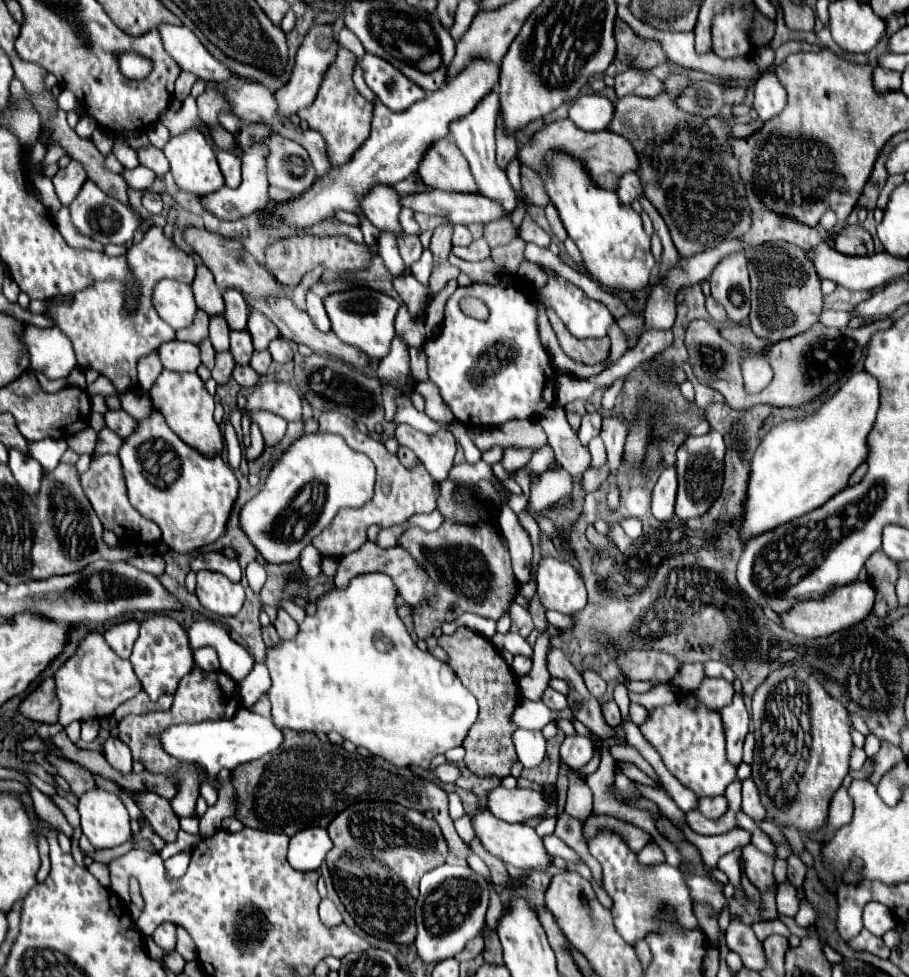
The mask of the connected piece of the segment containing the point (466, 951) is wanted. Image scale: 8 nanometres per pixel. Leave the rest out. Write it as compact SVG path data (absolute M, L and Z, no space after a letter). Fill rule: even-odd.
M476 937L476 939L472 939L470 943L466 943L466 947L456 955L456 959L458 959L458 961L474 959L474 957L478 957L478 955L482 953L482 949L484 949L484 939L482 939L482 937Z

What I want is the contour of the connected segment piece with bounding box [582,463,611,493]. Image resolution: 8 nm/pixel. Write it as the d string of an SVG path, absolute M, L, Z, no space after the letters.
M605 463L602 467L606 467L607 469L604 469L601 471L601 468L599 471L593 468L589 468L587 471L585 471L583 475L582 480L582 487L586 493L593 492L597 490L600 485L606 481L610 481L610 470L608 467L608 464Z

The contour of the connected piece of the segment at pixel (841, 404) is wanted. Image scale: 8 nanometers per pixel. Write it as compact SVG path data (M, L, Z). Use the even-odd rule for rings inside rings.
M866 371L854 373L836 395L822 403L814 415L776 425L756 449L742 535L746 539L784 525L822 507L830 497L848 487L850 475L868 461L868 433L880 403L878 379Z

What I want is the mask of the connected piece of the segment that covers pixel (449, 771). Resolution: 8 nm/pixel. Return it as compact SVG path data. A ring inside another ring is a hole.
M444 763L438 769L434 769L434 775L444 783L456 783L456 779L460 777L460 769L454 763Z

